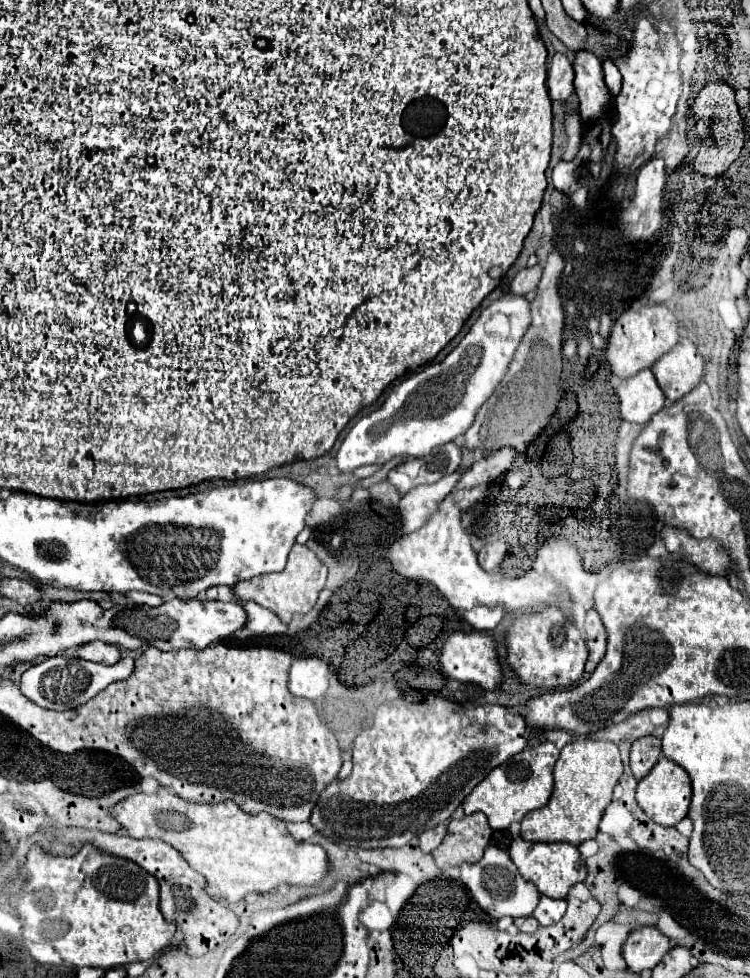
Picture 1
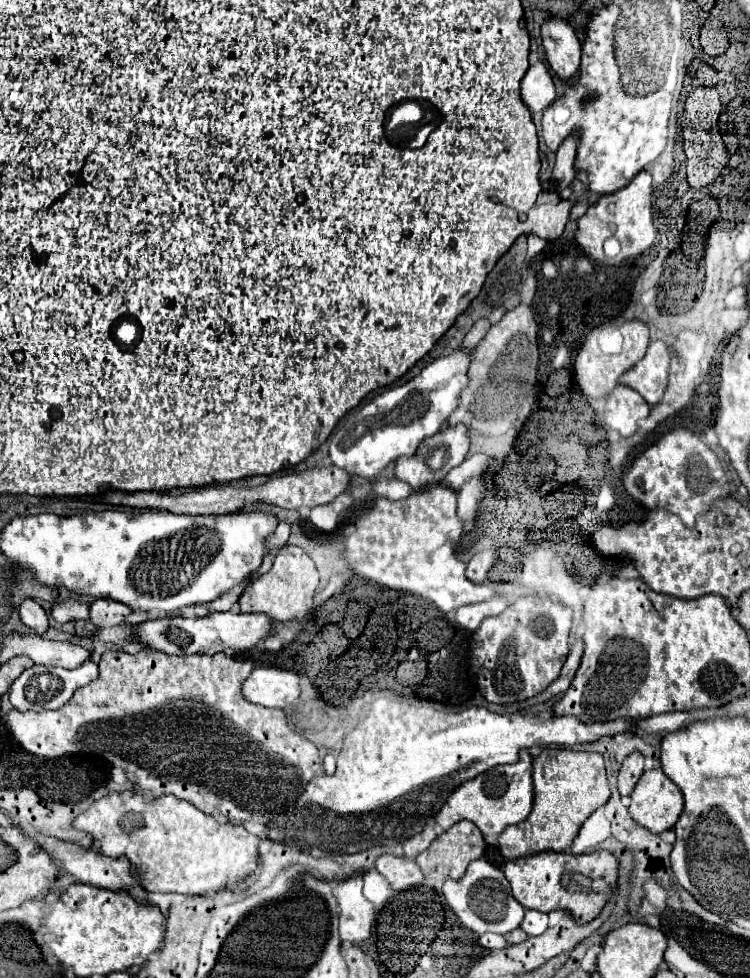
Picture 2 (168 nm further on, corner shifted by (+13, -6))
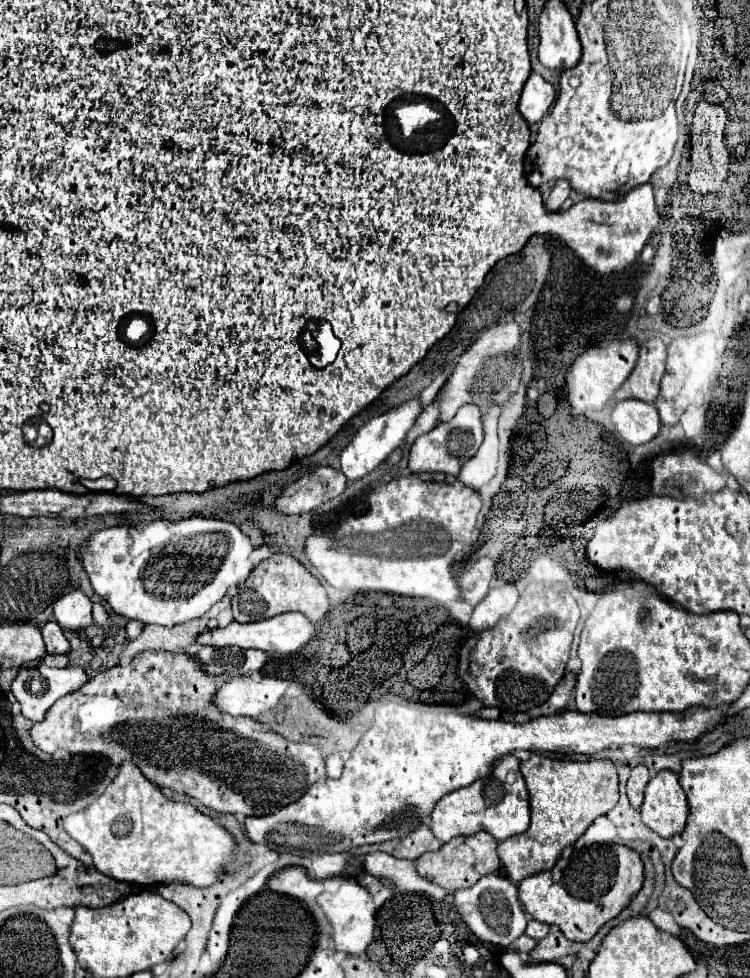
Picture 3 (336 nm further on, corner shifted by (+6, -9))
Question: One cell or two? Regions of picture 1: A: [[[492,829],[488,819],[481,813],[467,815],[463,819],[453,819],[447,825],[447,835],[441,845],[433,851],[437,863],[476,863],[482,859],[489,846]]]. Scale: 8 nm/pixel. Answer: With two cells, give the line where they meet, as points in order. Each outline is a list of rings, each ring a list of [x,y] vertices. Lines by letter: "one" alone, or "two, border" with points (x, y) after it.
A: one

